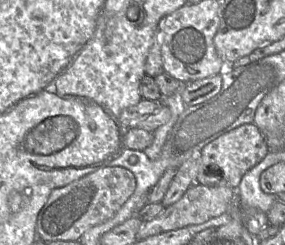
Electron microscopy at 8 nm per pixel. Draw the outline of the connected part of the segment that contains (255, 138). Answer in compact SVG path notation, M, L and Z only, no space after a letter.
M254 123L240 125L203 147L196 183L209 187L225 186L236 190L244 174L257 165L268 152L265 139Z

